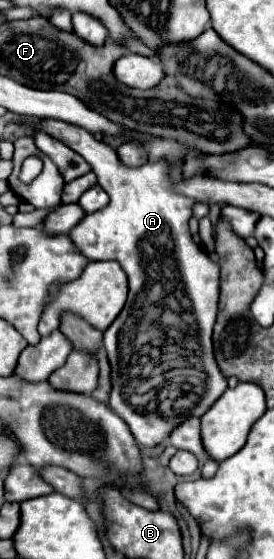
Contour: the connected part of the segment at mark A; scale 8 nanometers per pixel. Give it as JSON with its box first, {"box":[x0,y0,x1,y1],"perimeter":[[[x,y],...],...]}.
{"box":[34,119,226,447],"perimeter":[[[44,119],[40,121],[38,125],[34,125],[36,131],[44,131],[48,133],[50,137],[62,141],[64,145],[68,145],[70,149],[74,149],[76,153],[80,153],[90,165],[92,165],[92,171],[96,173],[98,177],[98,185],[108,193],[110,197],[110,203],[98,211],[98,213],[90,213],[86,215],[68,235],[72,239],[72,243],[76,245],[76,249],[90,261],[118,261],[120,267],[124,269],[124,273],[128,275],[128,301],[124,305],[124,309],[120,311],[120,315],[116,317],[116,321],[104,331],[104,347],[108,351],[108,359],[110,359],[110,365],[112,365],[112,393],[110,393],[110,407],[114,409],[114,413],[118,413],[120,419],[126,421],[126,425],[130,427],[134,439],[144,445],[144,447],[154,447],[158,443],[162,443],[172,427],[176,427],[178,423],[182,423],[188,415],[196,415],[196,417],[202,417],[204,411],[208,411],[208,407],[212,407],[212,403],[226,391],[226,379],[224,375],[220,375],[220,369],[216,367],[216,361],[212,359],[212,327],[214,327],[214,321],[216,321],[216,311],[218,311],[218,273],[220,273],[220,267],[218,263],[210,261],[208,255],[198,247],[194,245],[192,241],[192,235],[188,231],[188,219],[192,215],[192,199],[184,199],[182,195],[172,195],[172,191],[168,191],[168,187],[164,187],[164,163],[146,163],[144,167],[138,167],[138,169],[128,169],[128,167],[120,167],[120,161],[116,159],[116,151],[110,149],[106,143],[102,141],[96,141],[92,135],[88,135],[88,131],[84,131],[82,127],[72,127],[70,123],[60,123],[60,121],[54,121],[54,119]]]}

